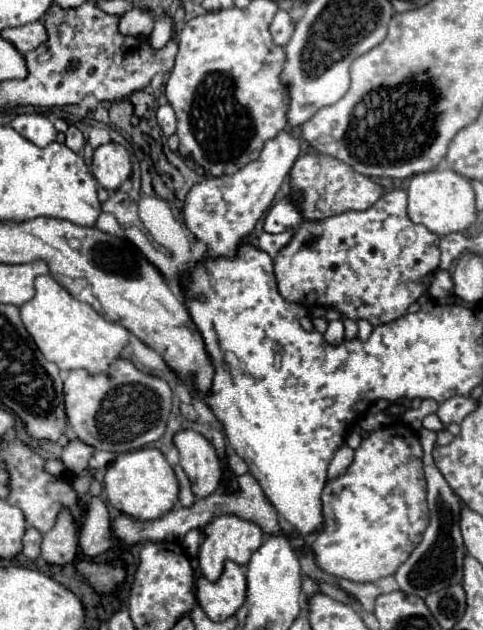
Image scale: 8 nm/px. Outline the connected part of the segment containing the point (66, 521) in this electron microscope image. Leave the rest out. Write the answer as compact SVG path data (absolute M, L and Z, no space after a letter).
M68 511L58 515L56 525L44 535L42 541L42 559L52 565L68 565L76 557L78 543L78 523L70 517Z

